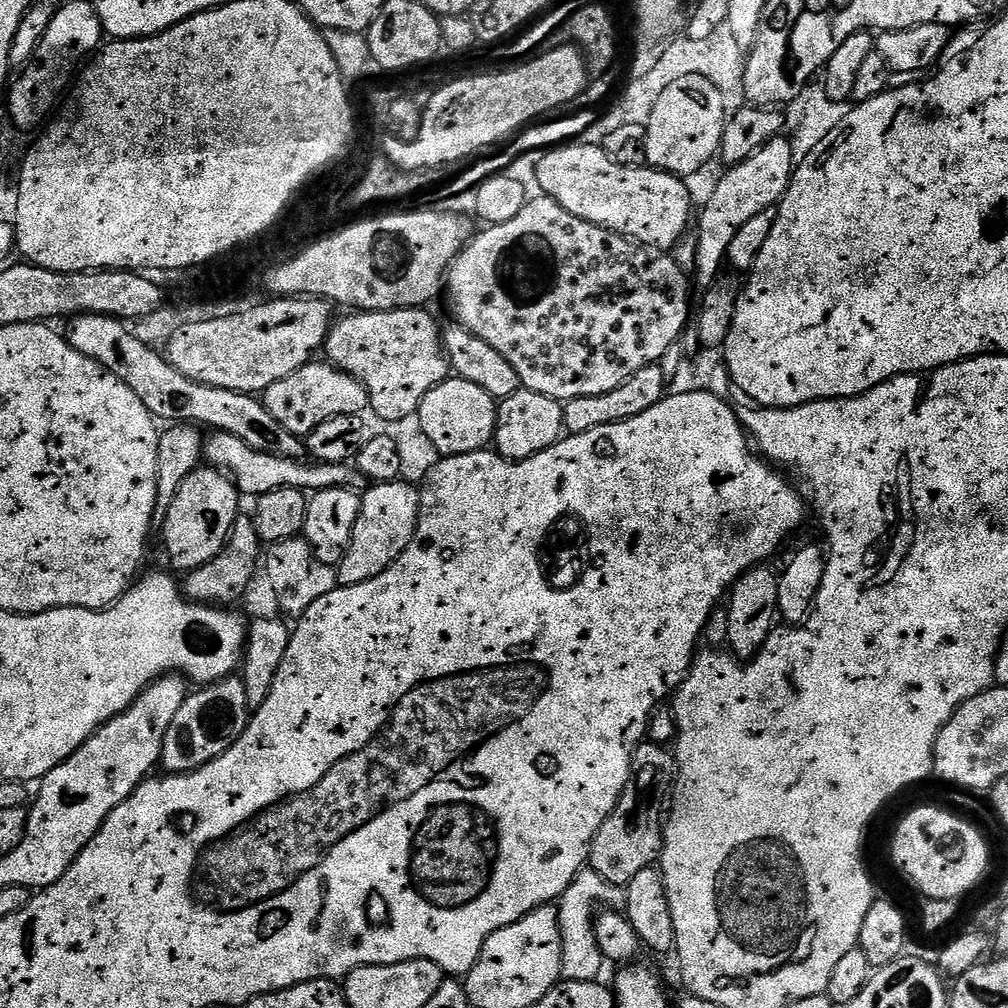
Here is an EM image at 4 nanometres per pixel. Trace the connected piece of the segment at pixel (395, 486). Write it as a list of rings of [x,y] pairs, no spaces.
[[[407,479],[391,480],[385,484],[373,483],[372,489],[363,493],[358,522],[354,522],[354,534],[350,546],[338,566],[341,585],[366,582],[378,578],[410,546],[414,530],[420,521],[421,489],[407,484]]]

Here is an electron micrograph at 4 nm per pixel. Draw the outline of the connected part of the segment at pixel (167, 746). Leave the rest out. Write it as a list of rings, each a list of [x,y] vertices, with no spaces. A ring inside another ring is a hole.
[[[233,674],[215,684],[201,687],[193,696],[192,693],[185,695],[182,707],[178,709],[178,714],[174,714],[174,722],[170,722],[170,730],[166,730],[166,738],[162,742],[160,764],[163,771],[183,774],[209,764],[238,742],[248,728],[249,719],[246,686],[239,675]]]

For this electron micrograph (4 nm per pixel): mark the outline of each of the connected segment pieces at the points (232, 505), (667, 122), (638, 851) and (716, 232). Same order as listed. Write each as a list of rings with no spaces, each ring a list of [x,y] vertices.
[[[211,466],[197,468],[186,478],[186,482],[182,482],[182,486],[178,486],[178,494],[162,518],[164,548],[177,573],[193,572],[222,551],[236,525],[236,517],[241,515],[240,500],[241,493],[236,491],[232,477]]]
[[[699,75],[679,78],[660,93],[646,122],[646,161],[653,168],[686,178],[717,159],[725,123],[722,94],[714,82]]]
[[[639,744],[632,756],[632,777],[614,810],[592,839],[591,871],[617,886],[626,886],[634,874],[653,867],[664,851],[666,809],[674,792],[677,774],[675,755],[663,744]]]
[[[783,135],[776,136],[746,162],[731,165],[725,171],[719,180],[717,193],[702,206],[702,218],[699,217],[696,222],[698,234],[694,238],[696,252],[692,278],[699,293],[708,292],[719,279],[720,270],[727,261],[730,243],[743,223],[750,222],[762,210],[775,207],[783,199],[794,171],[792,143]]]

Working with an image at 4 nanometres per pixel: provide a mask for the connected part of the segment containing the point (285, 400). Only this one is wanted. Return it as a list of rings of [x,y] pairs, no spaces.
[[[310,362],[294,374],[286,374],[278,382],[274,382],[262,394],[266,410],[290,430],[290,434],[307,438],[314,430],[314,426],[326,422],[326,418],[338,418],[338,414],[354,414],[359,416],[369,411],[368,391],[364,385],[350,373],[341,371],[331,363],[316,364]]]

